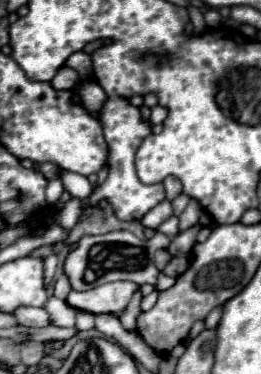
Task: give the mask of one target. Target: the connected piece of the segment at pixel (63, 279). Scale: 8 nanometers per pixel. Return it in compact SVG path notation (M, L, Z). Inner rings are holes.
M58 274L58 276L56 276L56 282L54 282L54 296L58 296L58 298L64 300L70 290L72 290L72 288L70 288L70 284L68 284L68 276Z

